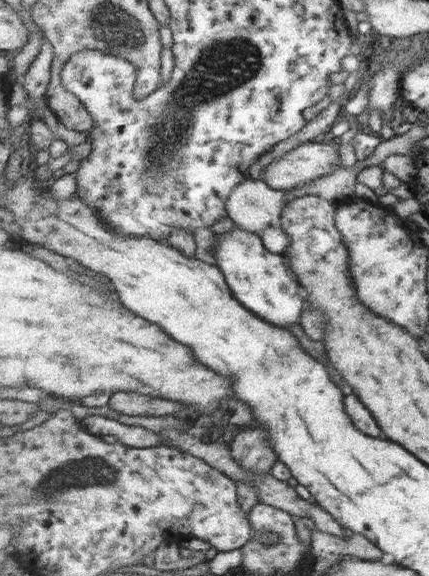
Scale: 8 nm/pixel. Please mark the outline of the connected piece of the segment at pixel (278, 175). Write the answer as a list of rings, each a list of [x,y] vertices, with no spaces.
[[[309,141],[289,151],[277,162],[269,164],[264,170],[262,179],[272,189],[293,189],[293,187],[303,185],[307,181],[314,181],[315,179],[330,175],[342,167],[341,165],[342,159],[340,159],[338,149],[334,145],[330,145],[325,141],[320,143]]]

